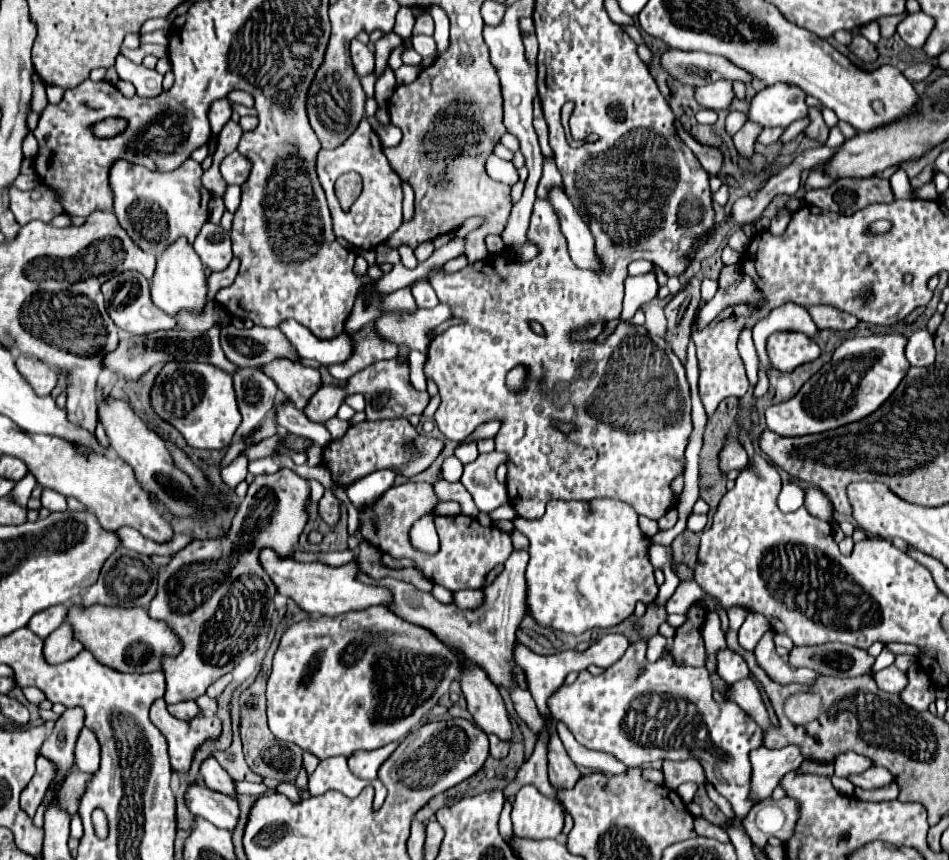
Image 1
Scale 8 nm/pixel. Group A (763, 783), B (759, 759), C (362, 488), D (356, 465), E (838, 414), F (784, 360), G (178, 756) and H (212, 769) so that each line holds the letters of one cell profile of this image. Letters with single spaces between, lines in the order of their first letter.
A B
C
D
E
F
G
H

